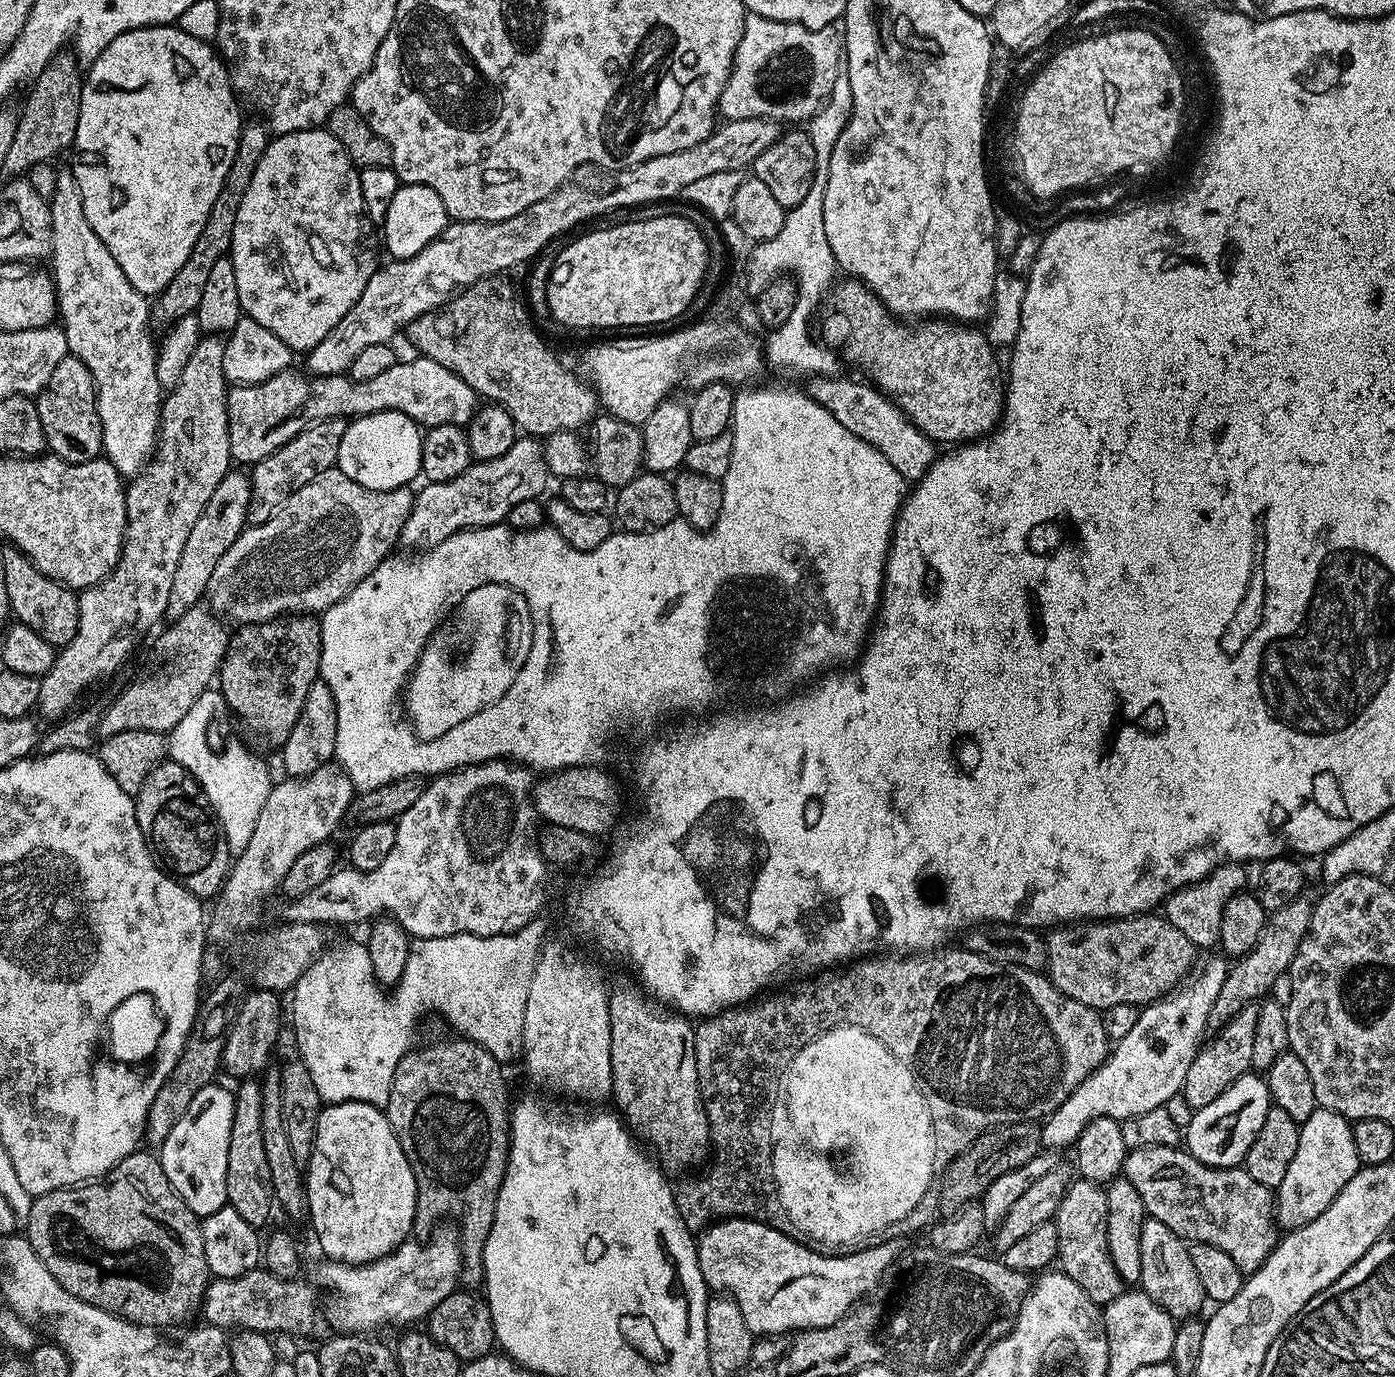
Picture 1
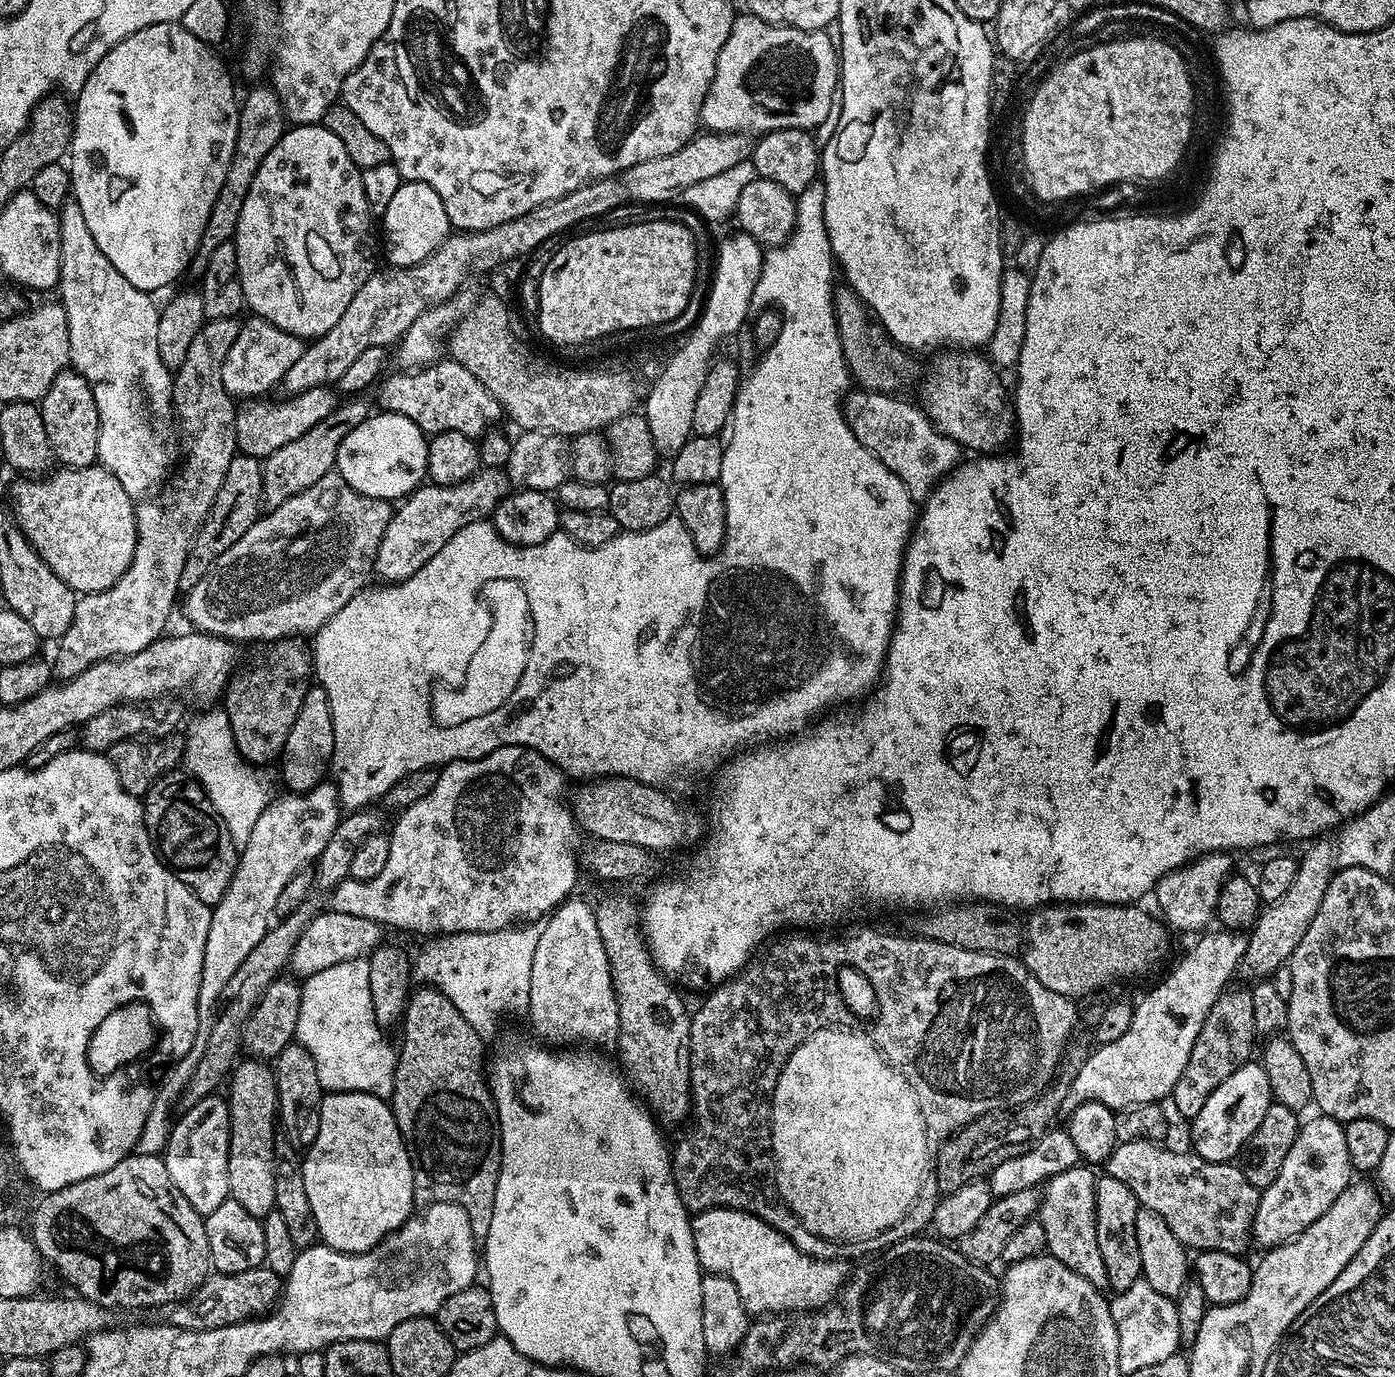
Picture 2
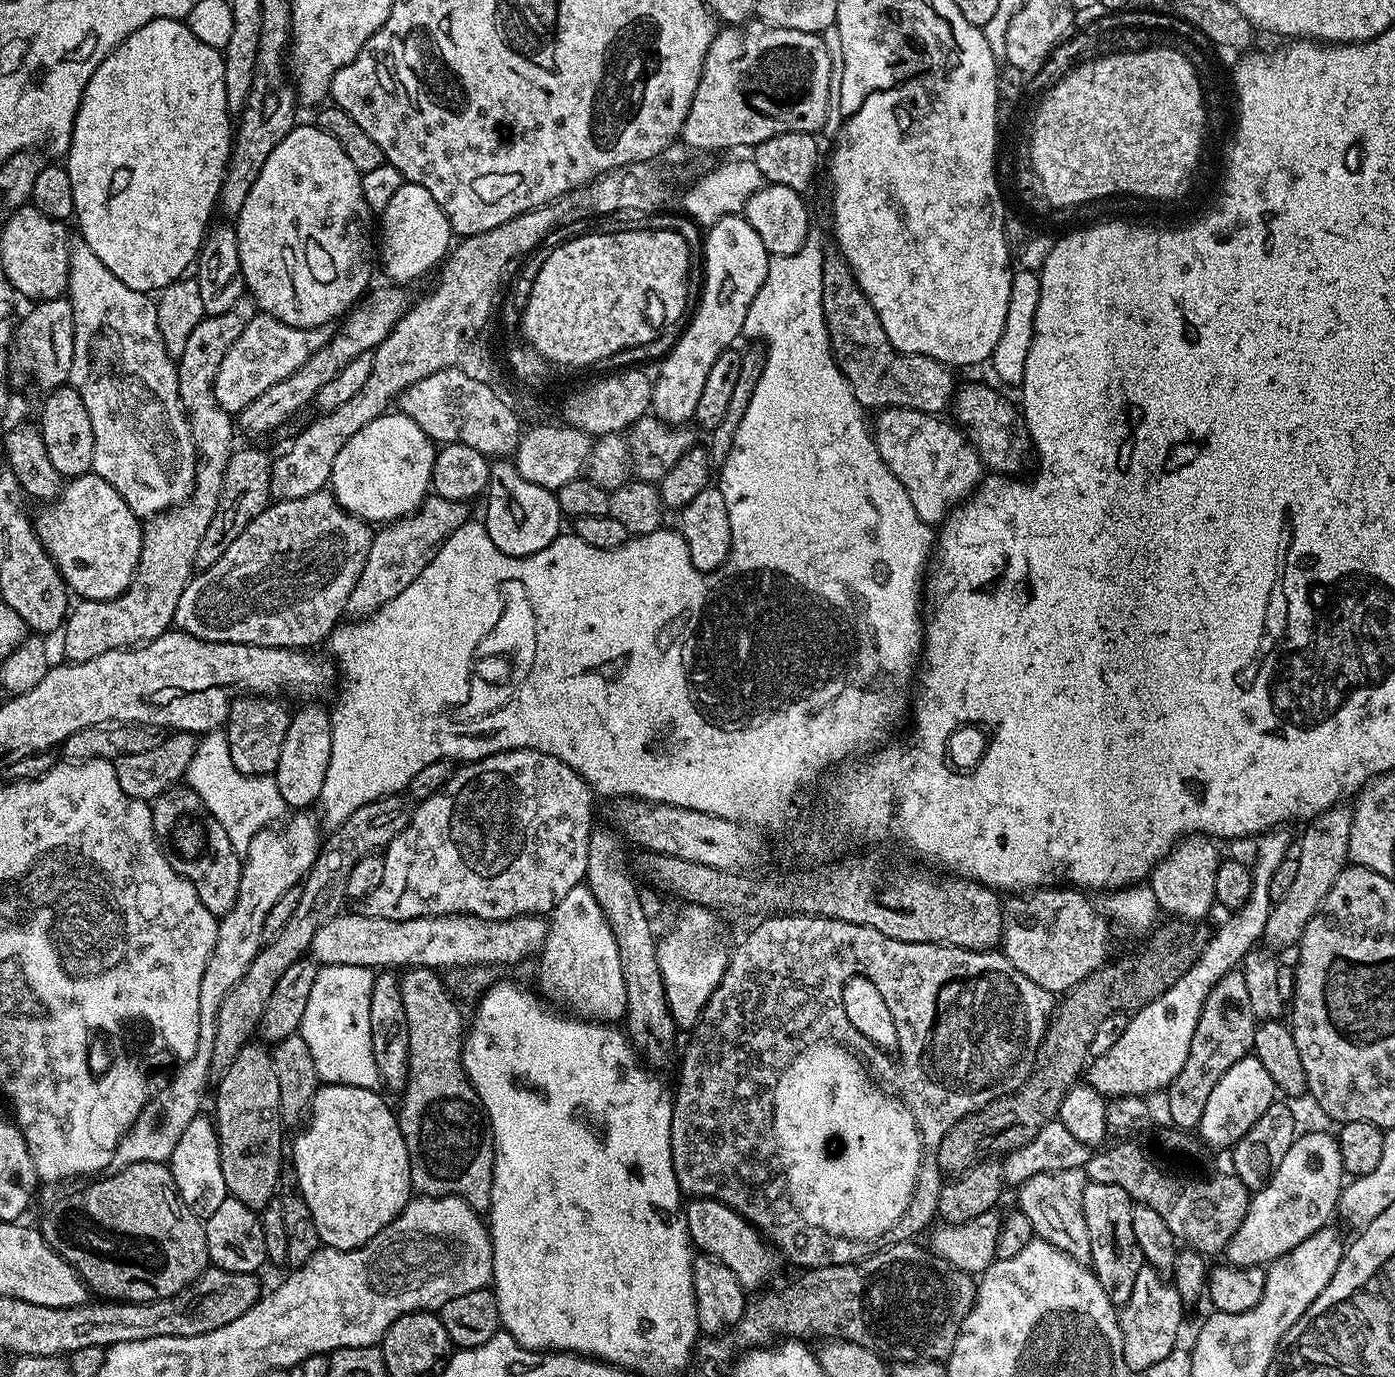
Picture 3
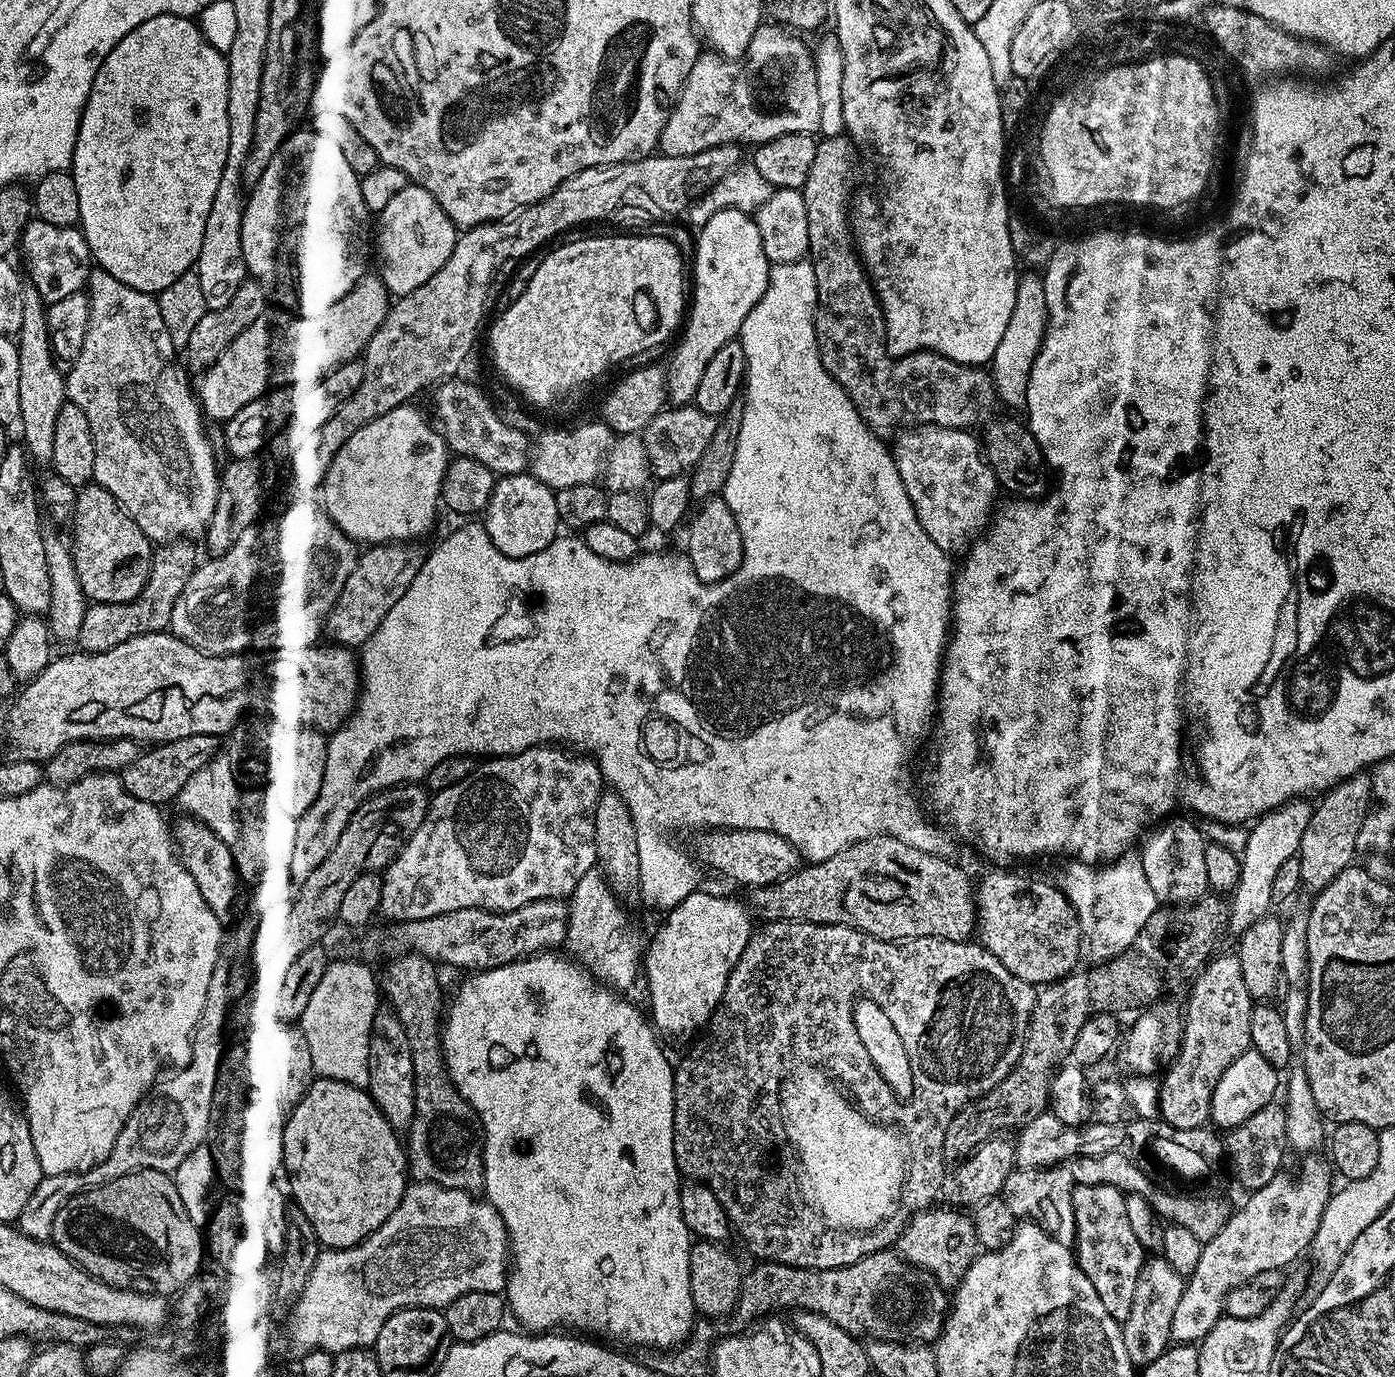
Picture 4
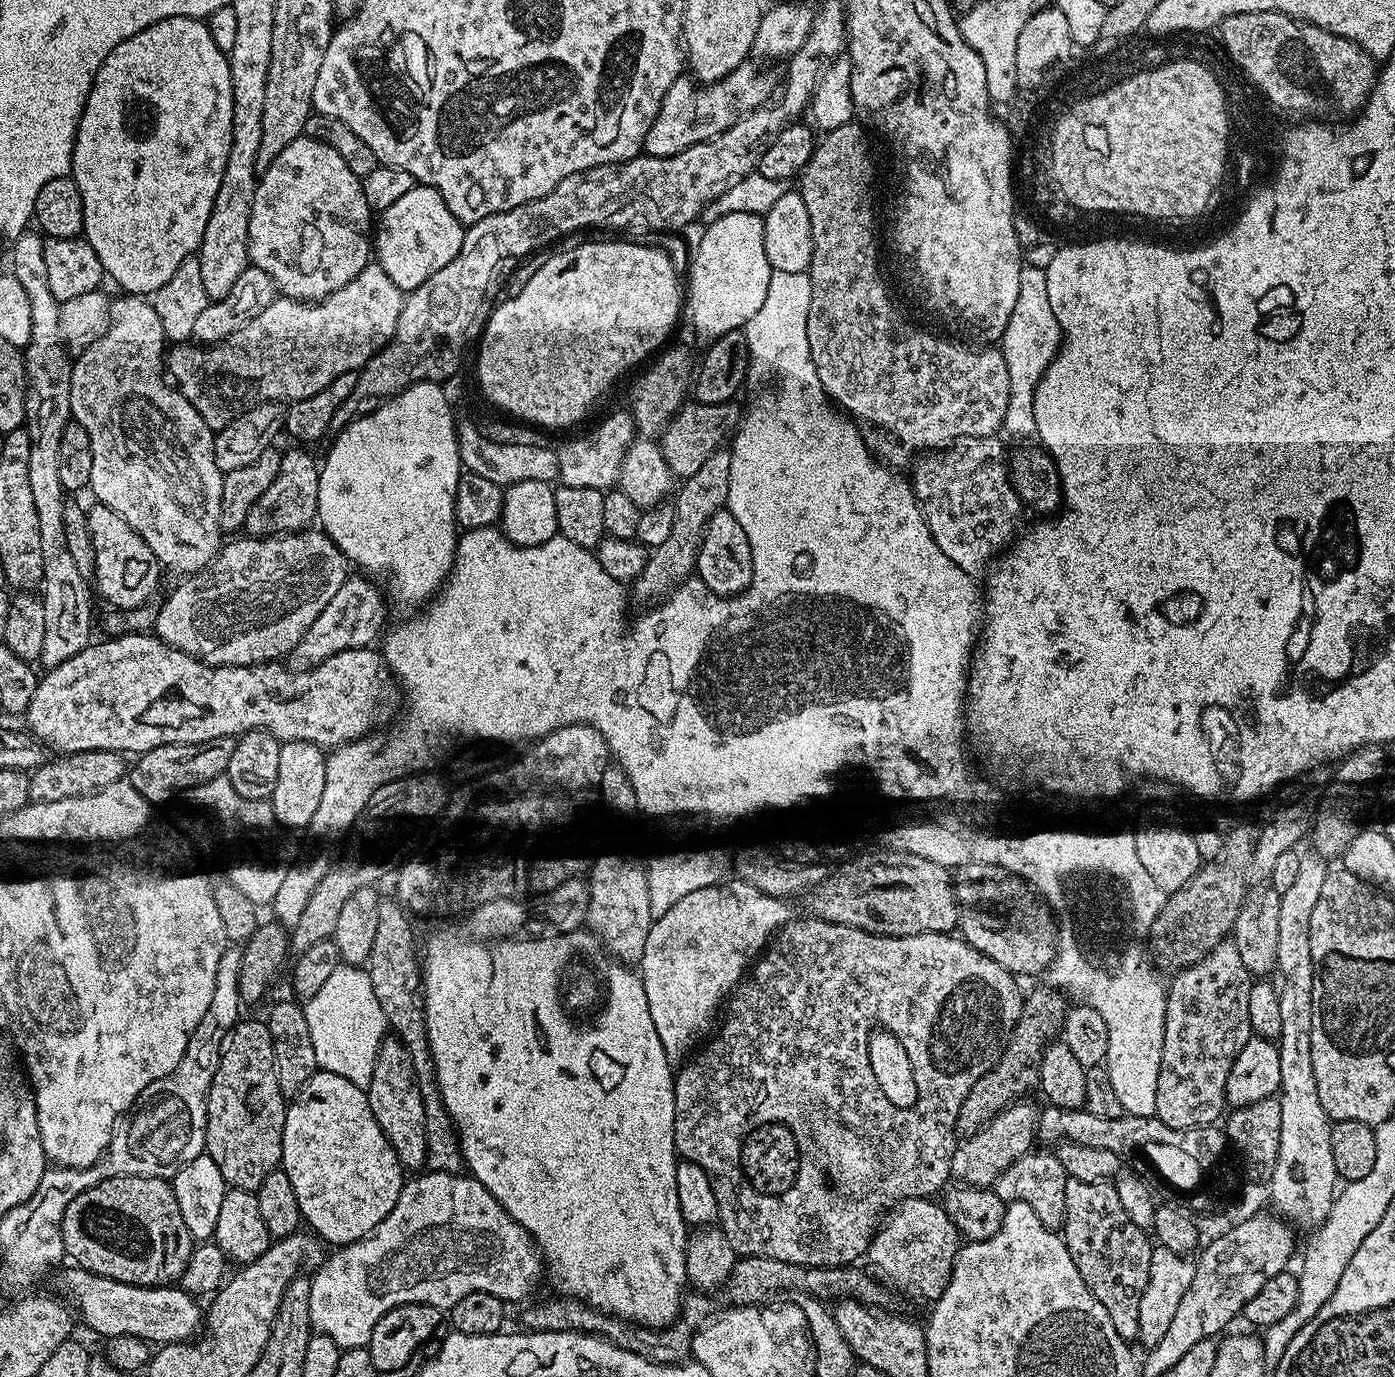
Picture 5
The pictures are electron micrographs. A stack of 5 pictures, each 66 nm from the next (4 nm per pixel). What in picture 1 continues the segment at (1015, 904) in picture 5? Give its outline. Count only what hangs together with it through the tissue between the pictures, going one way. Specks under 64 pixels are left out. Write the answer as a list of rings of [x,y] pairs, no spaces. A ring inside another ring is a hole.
[[[1163,914],[1121,916],[1119,920],[1081,920],[1053,927],[1047,933],[1048,963],[1046,975],[1062,994],[1086,1006],[1103,1010],[1110,1006],[1134,1004],[1147,1006],[1171,992],[1192,971],[1198,960],[1198,950]]]

